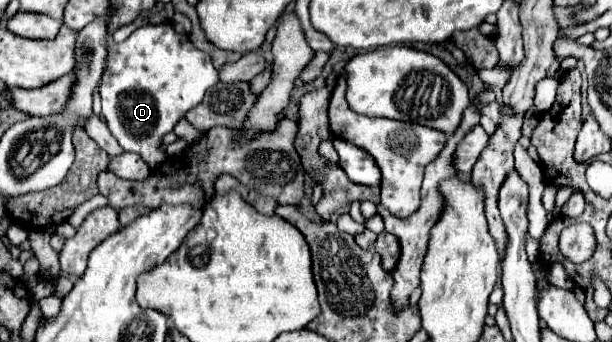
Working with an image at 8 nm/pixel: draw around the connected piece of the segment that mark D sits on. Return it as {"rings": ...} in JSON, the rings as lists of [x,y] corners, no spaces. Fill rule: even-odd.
{"rings":[[[146,23],[126,41],[108,45],[108,71],[102,77],[102,113],[110,133],[122,149],[138,153],[150,169],[166,159],[162,137],[180,117],[196,107],[204,93],[218,81],[210,55],[194,49],[188,35],[176,33],[170,23]]]}

